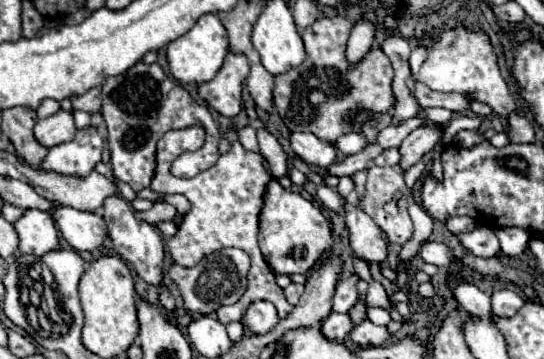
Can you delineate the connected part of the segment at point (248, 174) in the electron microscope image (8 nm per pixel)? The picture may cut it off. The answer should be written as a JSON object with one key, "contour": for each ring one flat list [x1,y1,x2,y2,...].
{"contour":[[224,129,224,137,230,141,228,153,220,155,220,159,208,171,192,179,180,179,180,183,192,183,192,191,176,191,176,193,182,193,190,201,192,207,178,223,176,235,168,239,170,255,178,265,194,267,196,263,200,263,200,259,204,259,216,249,240,247,252,259,252,269,248,273,248,289,238,303,216,311,220,323,228,325,230,321,240,321,248,305,260,299,274,303,280,319,286,319,294,307,286,301,284,291,276,285,276,275,268,267,258,247,258,215,264,205,264,193,266,193,266,186,271,176,262,164,264,157,260,153,246,151,240,145,238,133,234,129]]}

